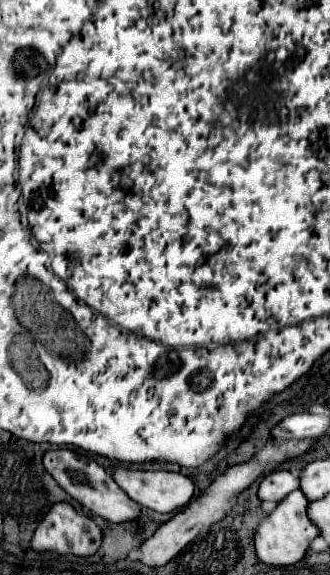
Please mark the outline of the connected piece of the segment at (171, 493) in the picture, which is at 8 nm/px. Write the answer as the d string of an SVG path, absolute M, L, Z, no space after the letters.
M114 466L110 468L110 474L114 478L114 482L124 488L124 492L134 500L138 502L140 506L144 508L150 508L150 510L156 510L156 512L174 512L174 510L180 510L184 508L192 494L194 494L194 482L184 476L184 474L178 474L178 472L166 472L166 470L134 470L134 468L128 468L128 466Z

